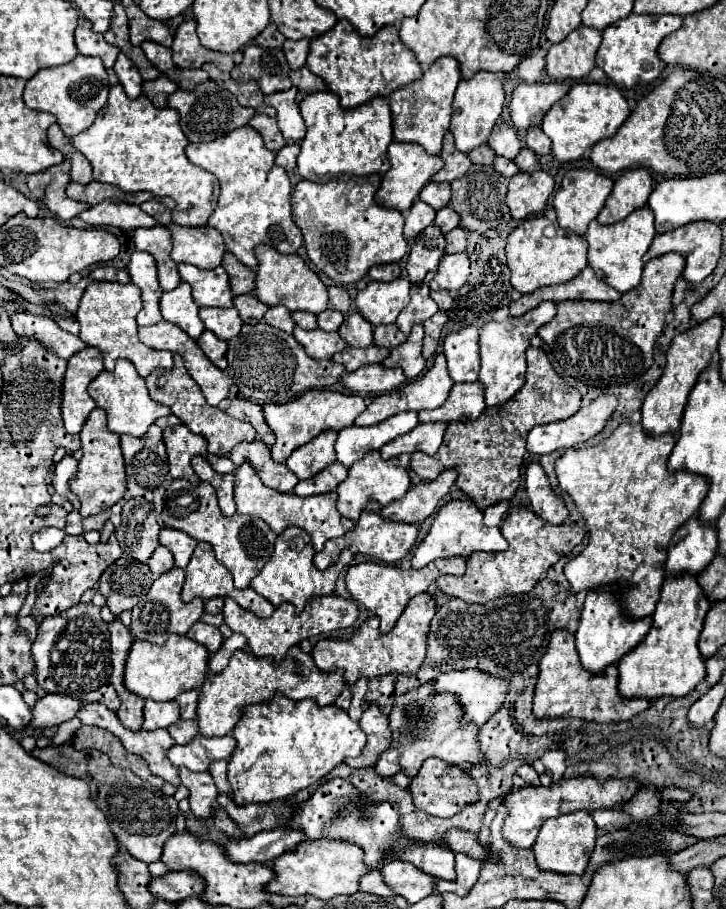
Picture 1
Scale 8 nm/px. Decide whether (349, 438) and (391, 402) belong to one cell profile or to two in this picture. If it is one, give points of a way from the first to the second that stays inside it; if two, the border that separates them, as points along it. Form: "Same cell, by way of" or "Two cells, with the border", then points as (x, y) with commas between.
Two cells, with the border (355, 424), (359, 426), (377, 425), (386, 419), (392, 418), (394, 415), (403, 414), (406, 411), (413, 411), (418, 414)

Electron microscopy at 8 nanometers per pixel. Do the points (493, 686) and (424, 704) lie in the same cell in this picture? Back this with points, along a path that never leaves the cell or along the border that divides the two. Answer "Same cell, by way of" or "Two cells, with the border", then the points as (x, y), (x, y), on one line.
Two cells, with the border (433, 682), (432, 695), (434, 697), (439, 694), (456, 695), (457, 704), (461, 707), (460, 725), (463, 728), (475, 726), (475, 728), (478, 729)

